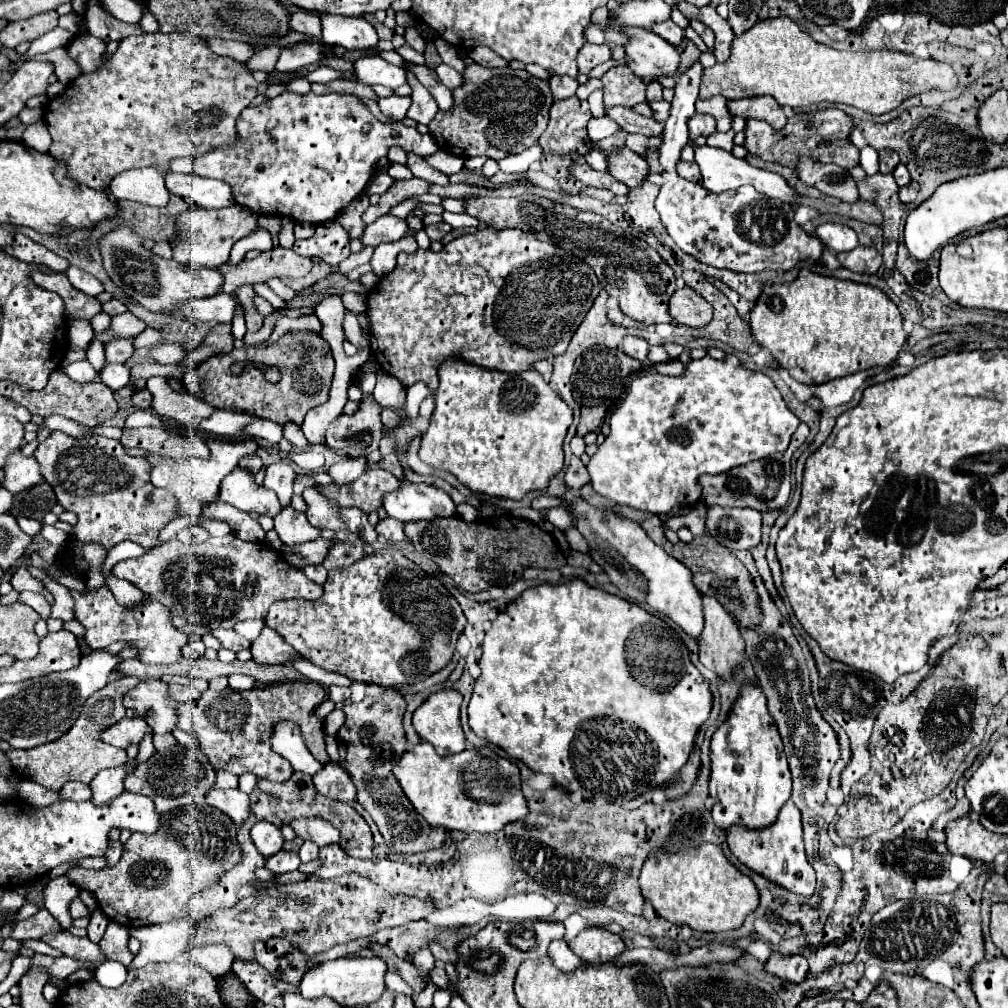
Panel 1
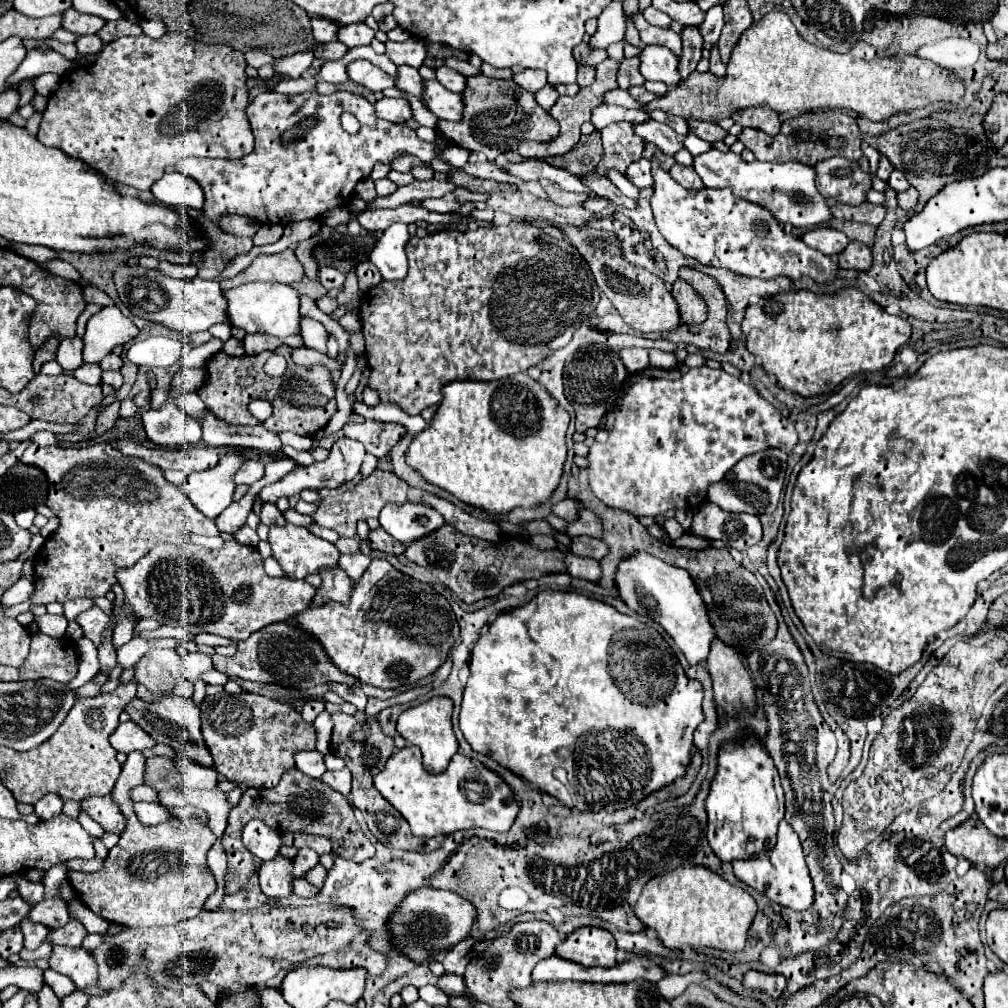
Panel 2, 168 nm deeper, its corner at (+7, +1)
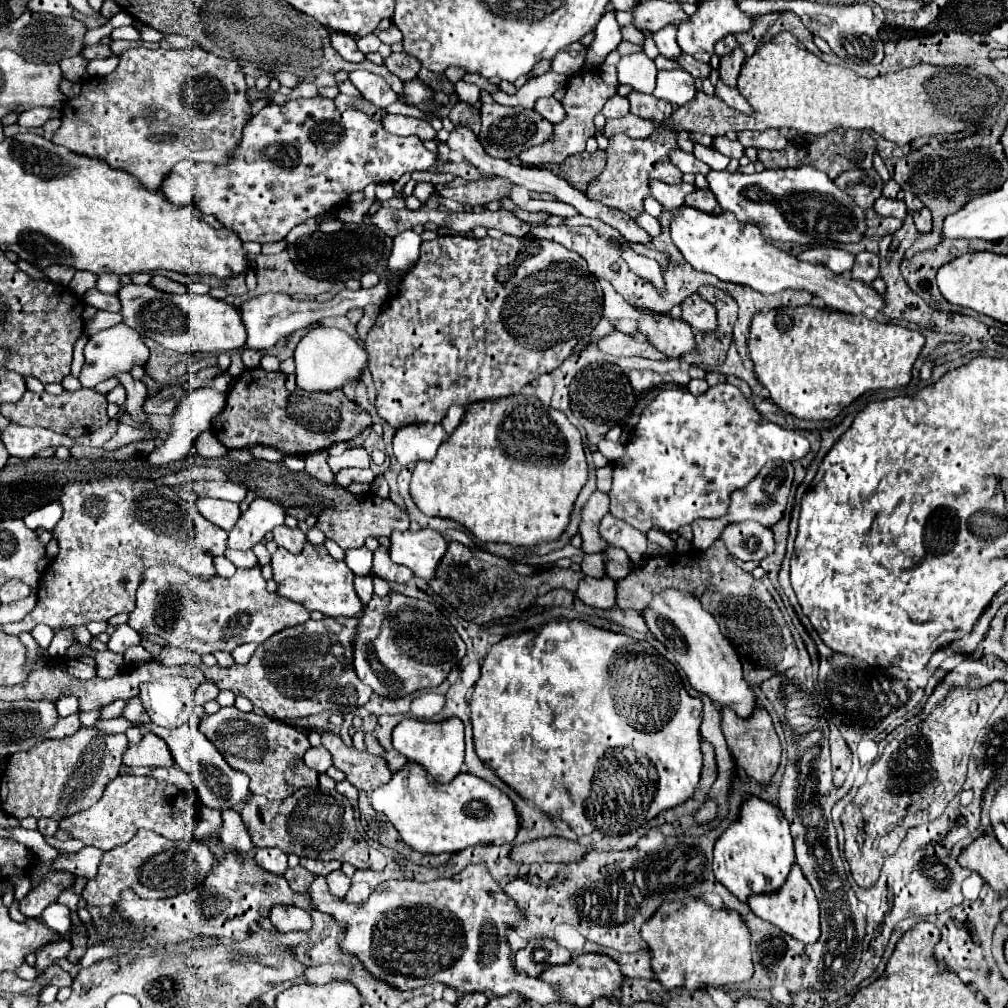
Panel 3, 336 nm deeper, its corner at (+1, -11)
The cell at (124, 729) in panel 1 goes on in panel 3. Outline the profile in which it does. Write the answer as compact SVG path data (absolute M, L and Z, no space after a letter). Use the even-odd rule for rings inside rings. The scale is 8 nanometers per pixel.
M151 732L143 736L139 746L127 748L127 752L123 756L123 764L127 764L127 766L151 766L151 768L175 766L167 744Z

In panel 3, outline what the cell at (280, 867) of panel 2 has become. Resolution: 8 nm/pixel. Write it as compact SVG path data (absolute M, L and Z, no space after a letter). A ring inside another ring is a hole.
M275 906L271 908L271 924L279 932L291 932L291 930L311 930L313 922L309 912L303 912L301 908L289 908L289 906Z

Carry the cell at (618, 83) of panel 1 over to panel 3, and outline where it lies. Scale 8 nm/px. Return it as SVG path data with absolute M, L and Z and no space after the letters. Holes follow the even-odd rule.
M581 68L575 76L571 76L565 84L565 96L561 100L563 108L565 108L565 120L553 126L553 136L549 140L545 140L539 146L533 146L525 152L521 152L521 162L527 166L533 164L551 164L551 162L563 162L567 156L575 154L575 152L583 152L585 150L585 142L587 138L595 136L595 124L593 118L597 112L601 112L603 104L617 94L617 88L611 88L609 84L605 84L599 76L597 70L585 70Z

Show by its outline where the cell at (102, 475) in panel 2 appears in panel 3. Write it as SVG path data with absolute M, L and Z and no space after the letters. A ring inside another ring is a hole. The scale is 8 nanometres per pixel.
M105 478L93 482L67 484L61 494L63 518L53 528L53 538L59 544L59 556L45 568L39 580L37 606L15 624L5 624L3 632L31 632L37 624L47 624L55 630L65 626L85 626L91 620L109 620L121 612L135 610L135 592L143 580L143 572L157 564L177 564L199 580L217 576L213 558L225 552L227 532L205 520L195 504L187 504L169 486L157 486L151 480L139 478Z

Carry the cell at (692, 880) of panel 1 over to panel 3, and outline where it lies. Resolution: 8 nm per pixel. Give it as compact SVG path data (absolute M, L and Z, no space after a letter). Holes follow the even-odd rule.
M703 900L663 904L655 916L641 926L641 936L651 952L655 980L665 990L685 988L689 992L707 986L741 984L753 976L749 932L737 912L727 908L709 908Z

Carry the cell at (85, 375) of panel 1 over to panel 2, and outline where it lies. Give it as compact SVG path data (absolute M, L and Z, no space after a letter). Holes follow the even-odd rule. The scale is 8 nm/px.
M81 364L77 370L71 372L83 384L99 384L101 382L101 368L99 364Z

